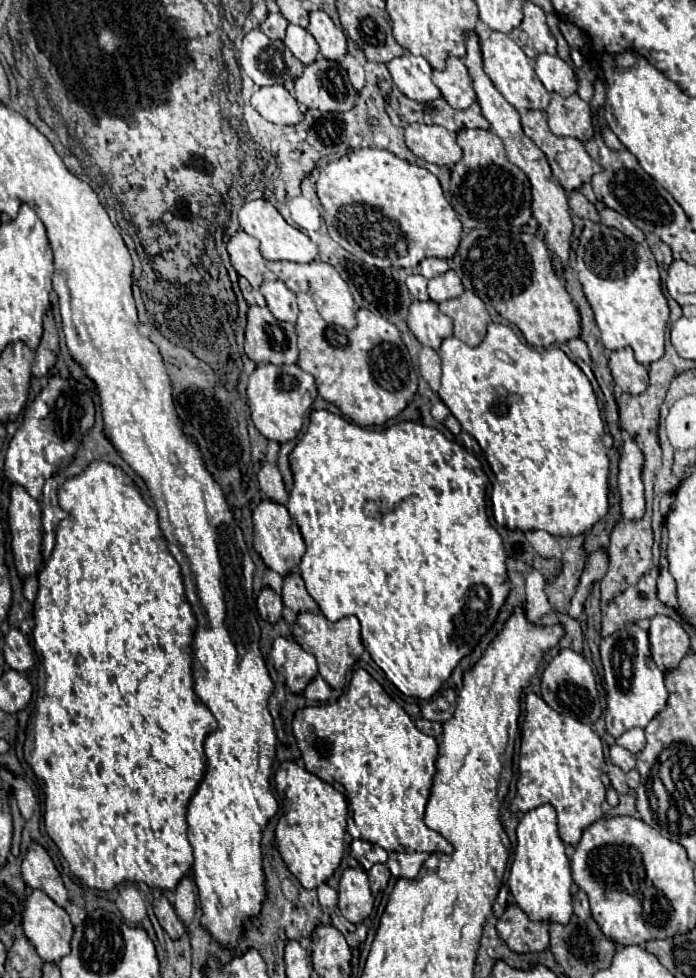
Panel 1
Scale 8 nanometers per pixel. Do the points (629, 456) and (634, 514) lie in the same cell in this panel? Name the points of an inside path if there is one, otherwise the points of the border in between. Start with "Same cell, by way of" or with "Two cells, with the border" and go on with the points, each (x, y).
Same cell, by way of (636, 489)

